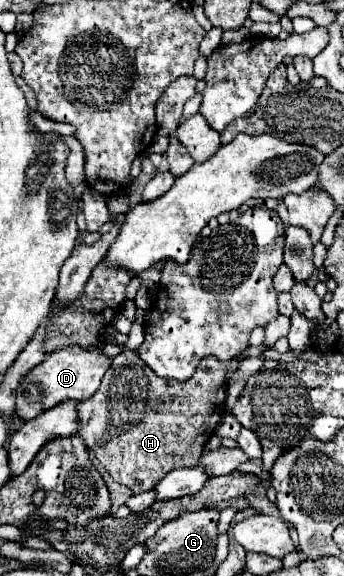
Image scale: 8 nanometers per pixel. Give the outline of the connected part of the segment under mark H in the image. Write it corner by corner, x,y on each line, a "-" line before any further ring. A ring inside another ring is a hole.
128,352
116,356
114,374
110,366
106,376
102,378
98,392
94,392
92,398
82,400
78,404
78,416
82,422
78,436
86,442
90,450
94,450
94,456
106,466
106,470
116,482
128,486
134,494
140,494
154,488
158,480
162,480
162,476
166,476
168,472
198,464
208,438
214,434
216,426
224,416
226,388
228,388
226,380
228,380
230,362
228,360
222,362
210,356
200,362
200,366
196,368
190,380
164,382
164,378
156,376
154,372
146,372
146,366
132,356
134,354

